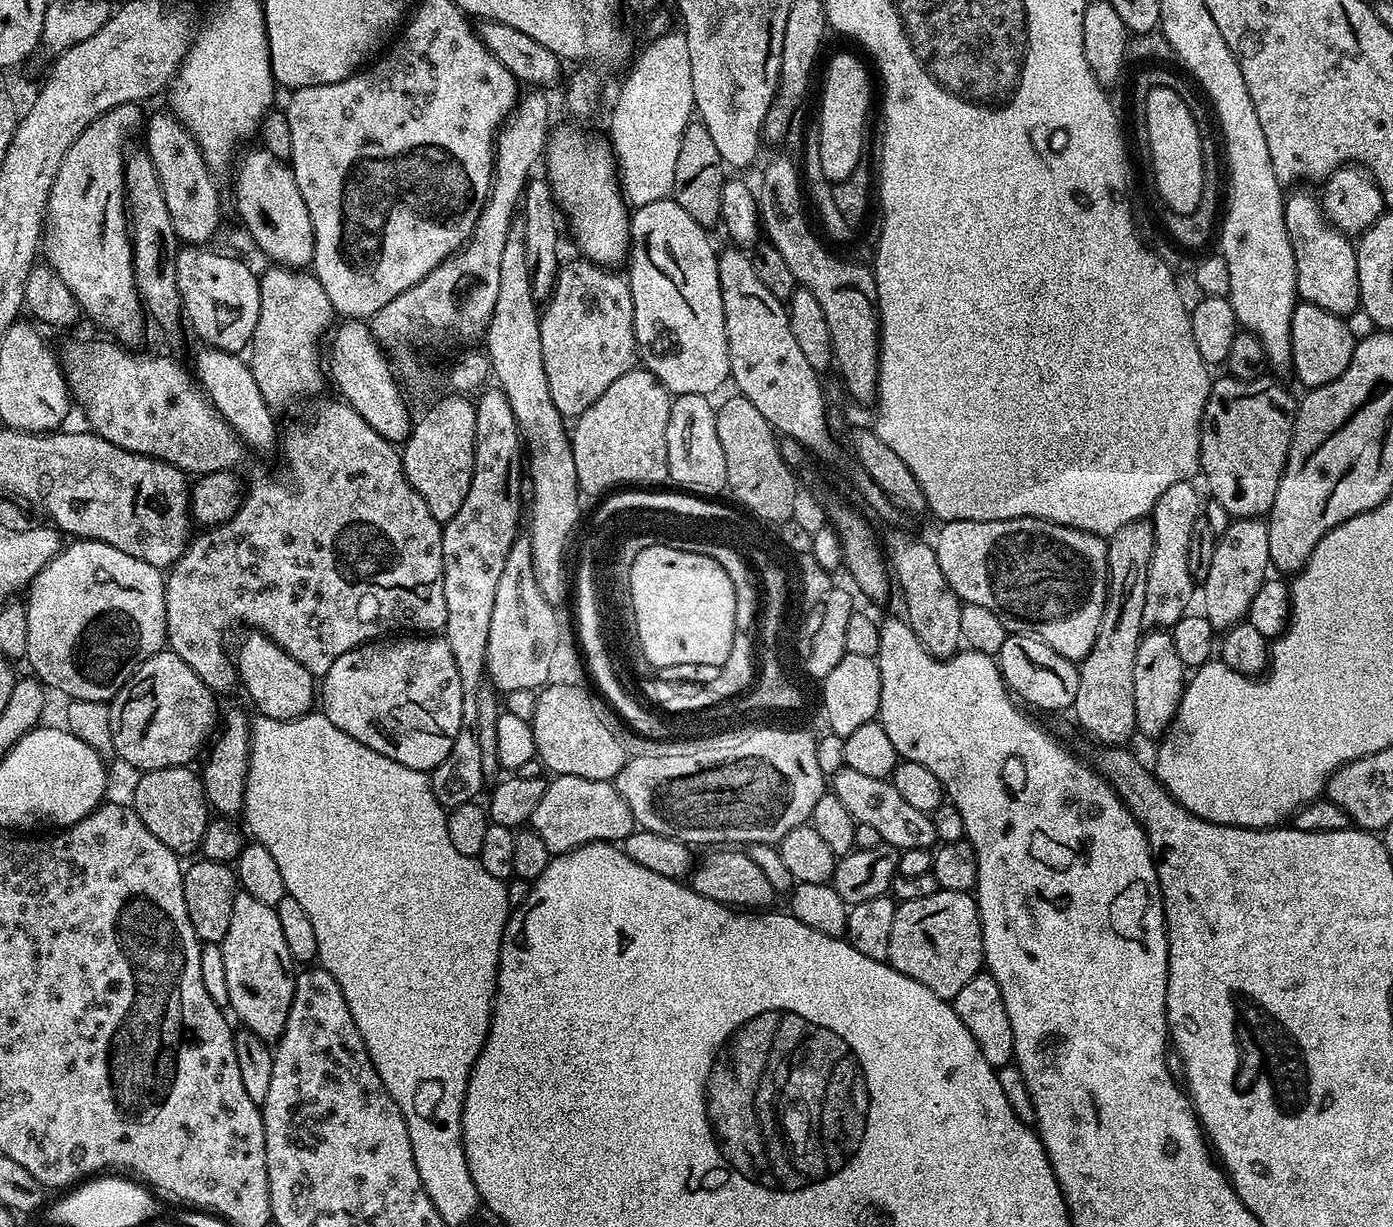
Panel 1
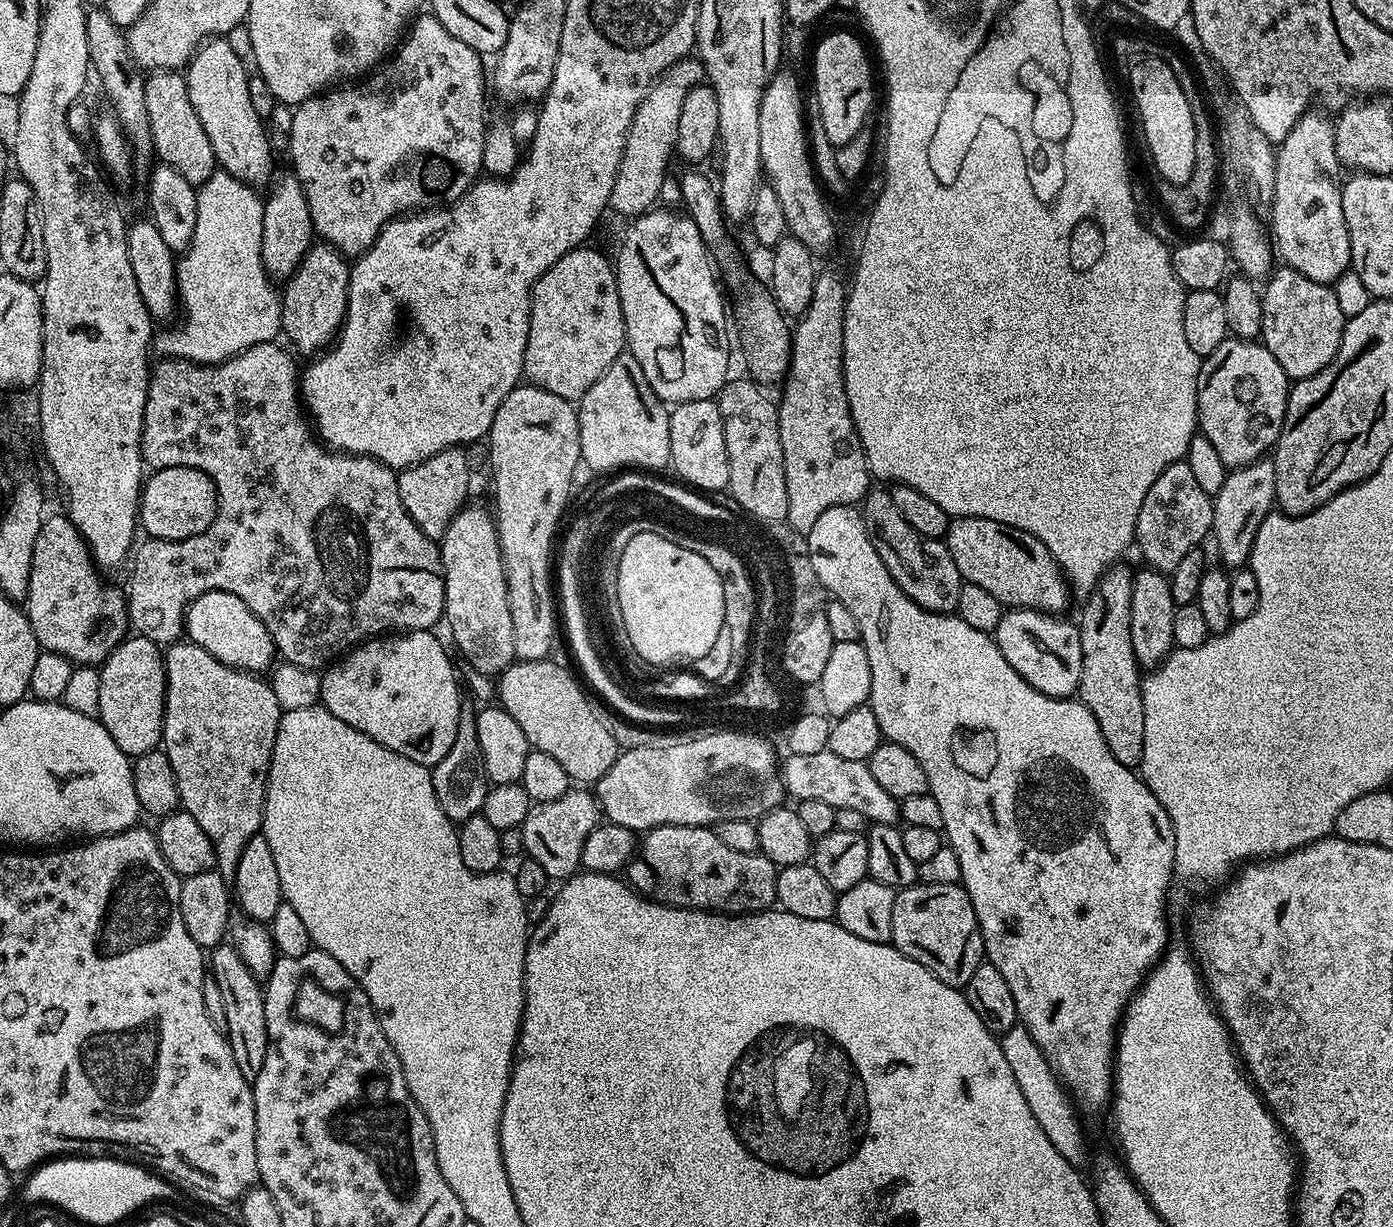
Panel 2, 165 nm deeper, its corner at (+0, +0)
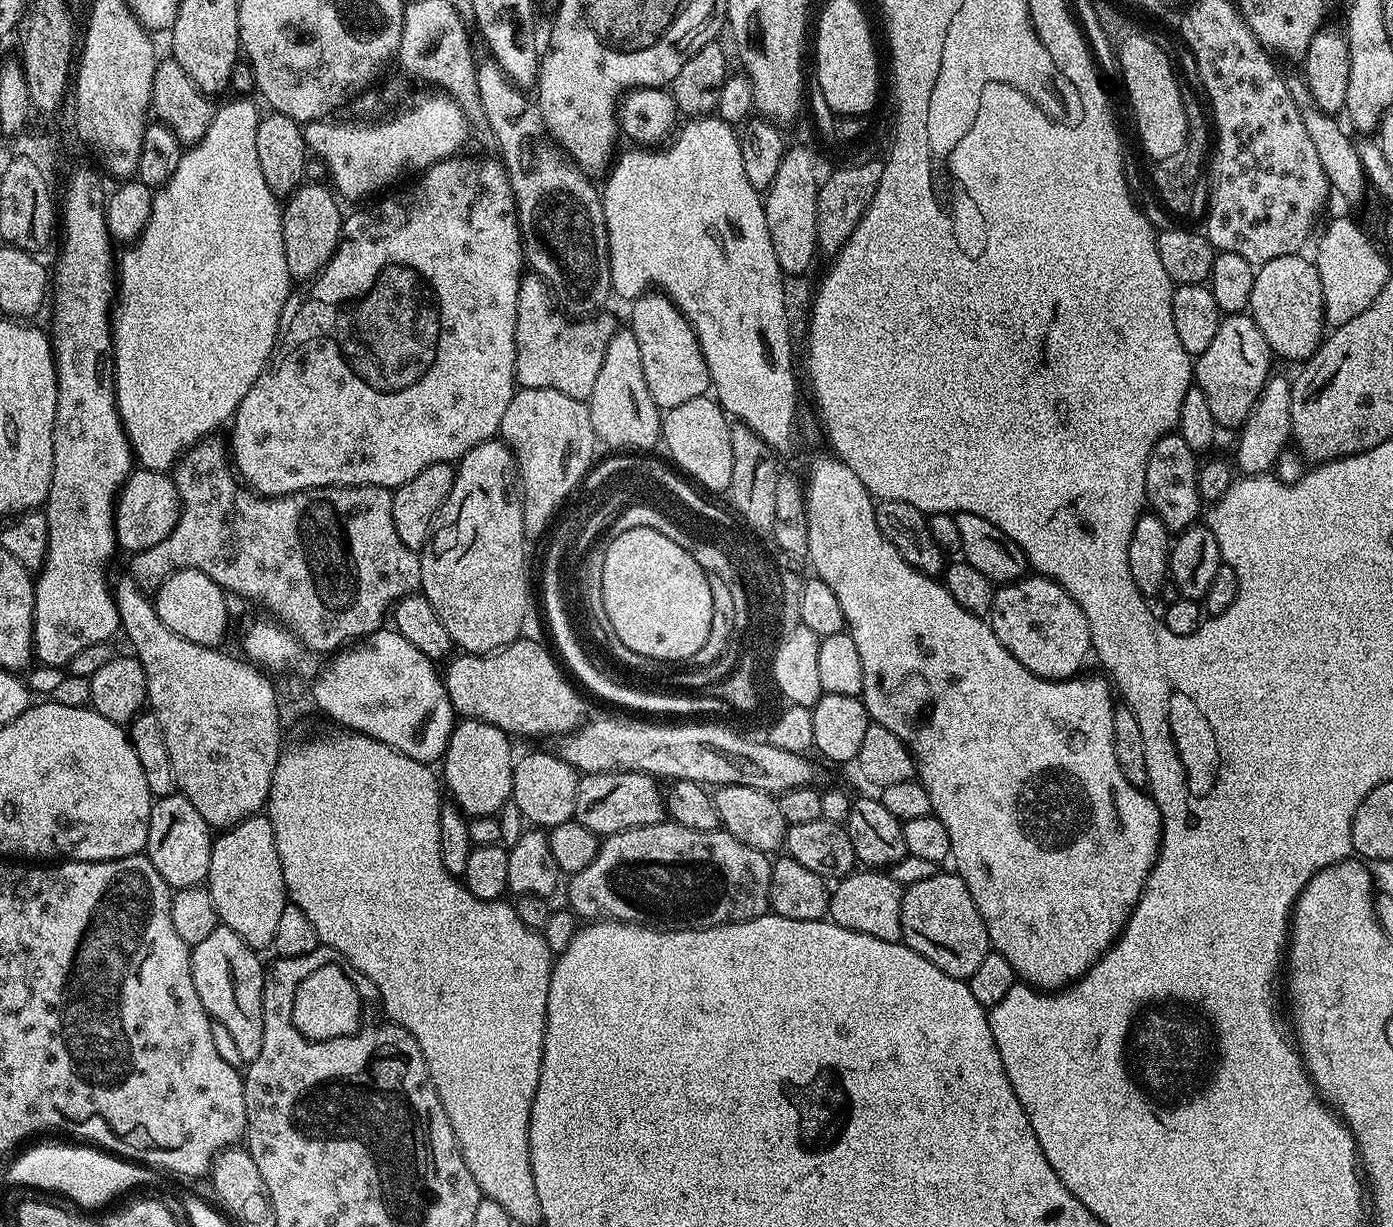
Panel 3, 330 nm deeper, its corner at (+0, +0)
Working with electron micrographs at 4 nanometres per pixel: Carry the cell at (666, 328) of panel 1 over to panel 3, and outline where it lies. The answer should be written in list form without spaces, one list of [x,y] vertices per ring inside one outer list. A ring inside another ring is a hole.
[[[645,294],[631,301],[632,321],[630,327],[634,338],[638,338],[638,350],[642,354],[642,374],[646,374],[646,386],[661,410],[682,406],[690,398],[698,398],[709,391],[708,367],[702,358],[698,338],[692,329],[692,323],[678,310],[674,301],[663,294]]]

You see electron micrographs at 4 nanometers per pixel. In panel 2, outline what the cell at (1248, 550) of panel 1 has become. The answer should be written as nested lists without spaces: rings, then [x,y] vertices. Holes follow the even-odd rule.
[[[1261,458],[1252,464],[1231,469],[1222,488],[1212,496],[1211,539],[1216,539],[1219,563],[1228,570],[1240,570],[1247,565],[1252,554],[1258,526],[1273,511],[1276,504],[1276,462],[1272,458]]]

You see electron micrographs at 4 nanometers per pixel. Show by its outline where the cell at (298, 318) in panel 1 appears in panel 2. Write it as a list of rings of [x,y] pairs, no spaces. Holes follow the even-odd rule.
[[[285,170],[271,181],[264,201],[264,217],[262,218],[262,260],[269,277],[276,282],[287,281],[302,262],[314,243],[314,229],[310,218],[310,206],[306,202],[306,194],[298,182],[295,172]]]

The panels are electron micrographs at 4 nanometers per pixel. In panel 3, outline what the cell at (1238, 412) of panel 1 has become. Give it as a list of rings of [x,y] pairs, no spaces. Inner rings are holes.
[[[1228,314],[1221,319],[1218,334],[1214,334],[1214,342],[1206,346],[1194,364],[1195,387],[1205,394],[1207,405],[1221,429],[1236,430],[1243,425],[1273,371],[1272,360],[1274,353],[1251,315]]]

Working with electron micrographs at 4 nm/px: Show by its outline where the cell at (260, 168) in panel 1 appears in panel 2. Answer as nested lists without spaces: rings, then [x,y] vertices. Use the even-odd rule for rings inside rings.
[[[209,38],[188,61],[186,79],[190,102],[194,105],[194,114],[198,114],[198,122],[202,122],[202,130],[206,130],[206,138],[210,138],[210,146],[214,146],[217,165],[244,184],[267,185],[274,176],[272,144],[264,129],[265,121],[250,103],[249,69],[244,69],[230,41],[228,38]]]

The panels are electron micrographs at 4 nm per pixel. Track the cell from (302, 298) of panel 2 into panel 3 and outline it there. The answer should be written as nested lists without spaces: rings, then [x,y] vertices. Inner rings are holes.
[[[305,182],[282,204],[280,214],[282,250],[286,250],[288,274],[296,282],[300,282],[300,280],[308,282],[319,276],[322,269],[330,262],[340,241],[345,213],[340,212],[341,201],[338,199],[337,193],[327,183],[324,184]]]

